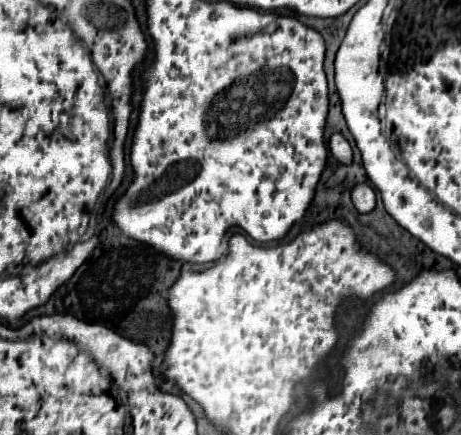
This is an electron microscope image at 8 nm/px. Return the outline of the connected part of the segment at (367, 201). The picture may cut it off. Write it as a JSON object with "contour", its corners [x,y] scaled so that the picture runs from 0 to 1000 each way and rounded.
{"contour":[[[781,421],[764,439],[764,467],[777,480],[777,490],[803,490],[811,480],[811,471],[816,471],[816,448],[798,425]]]}

